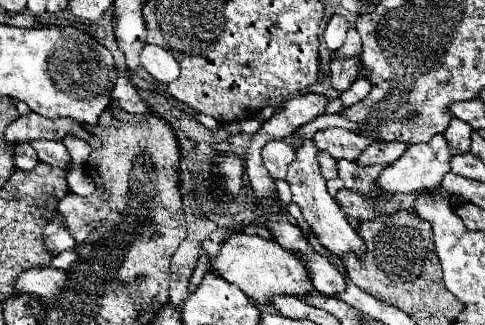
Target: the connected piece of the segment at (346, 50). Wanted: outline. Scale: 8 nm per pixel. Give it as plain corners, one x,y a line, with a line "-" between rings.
350,27
344,45
342,45
338,51
330,53
330,57
332,57
332,59
350,59
350,57
358,57
360,51
362,51
362,43
360,43
358,31
356,31
354,27

